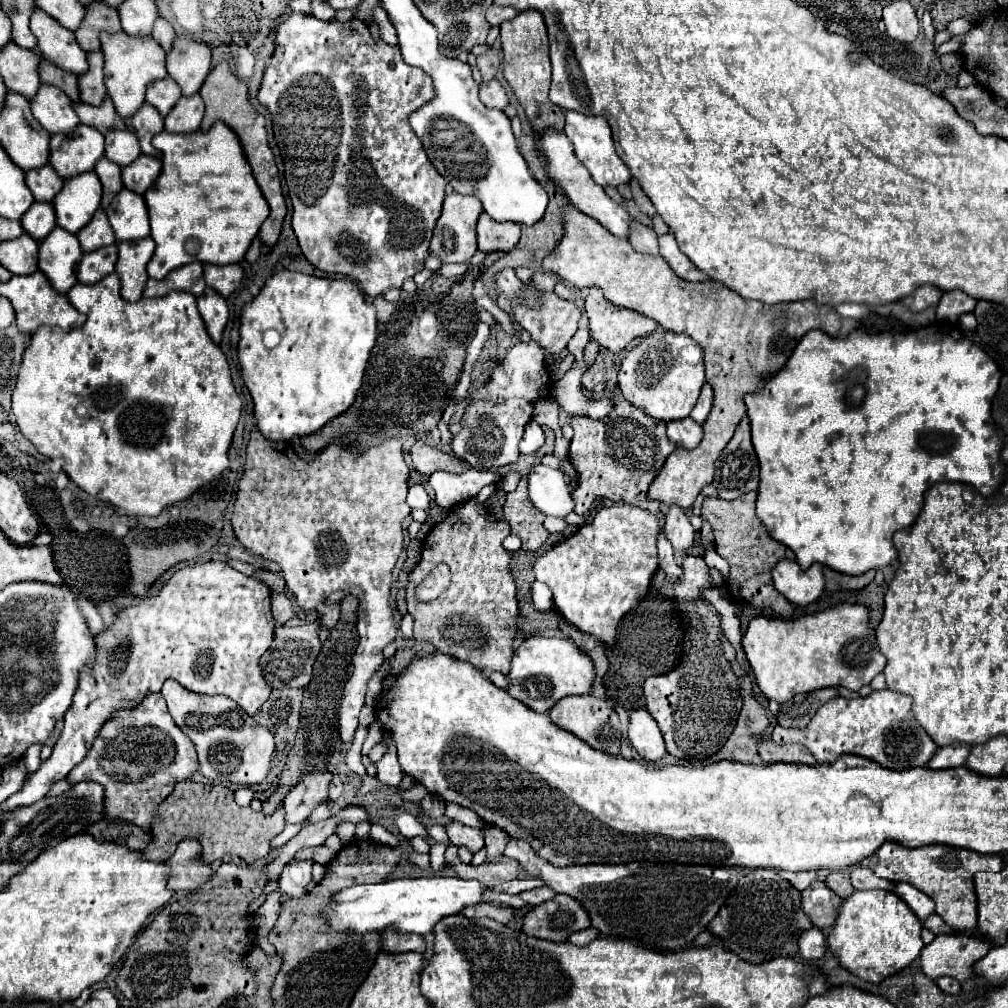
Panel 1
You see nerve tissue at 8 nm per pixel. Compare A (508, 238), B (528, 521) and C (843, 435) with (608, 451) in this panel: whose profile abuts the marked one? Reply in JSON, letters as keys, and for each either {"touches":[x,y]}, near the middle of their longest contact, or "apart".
{"A":"apart","B":"apart","C":"apart"}

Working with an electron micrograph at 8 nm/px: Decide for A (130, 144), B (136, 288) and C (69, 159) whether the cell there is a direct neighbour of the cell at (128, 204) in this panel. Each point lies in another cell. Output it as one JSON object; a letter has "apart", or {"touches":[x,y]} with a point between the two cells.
{"A":"apart","B":{"touches":[133,240]},"C":"apart"}

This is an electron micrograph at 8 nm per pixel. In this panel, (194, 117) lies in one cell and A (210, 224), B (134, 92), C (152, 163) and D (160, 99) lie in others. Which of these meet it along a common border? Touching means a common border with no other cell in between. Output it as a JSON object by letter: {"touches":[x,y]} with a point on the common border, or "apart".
{"A":{"touches":[180,133]},"B":"apart","C":"apart","D":{"touches":[173,105]}}

